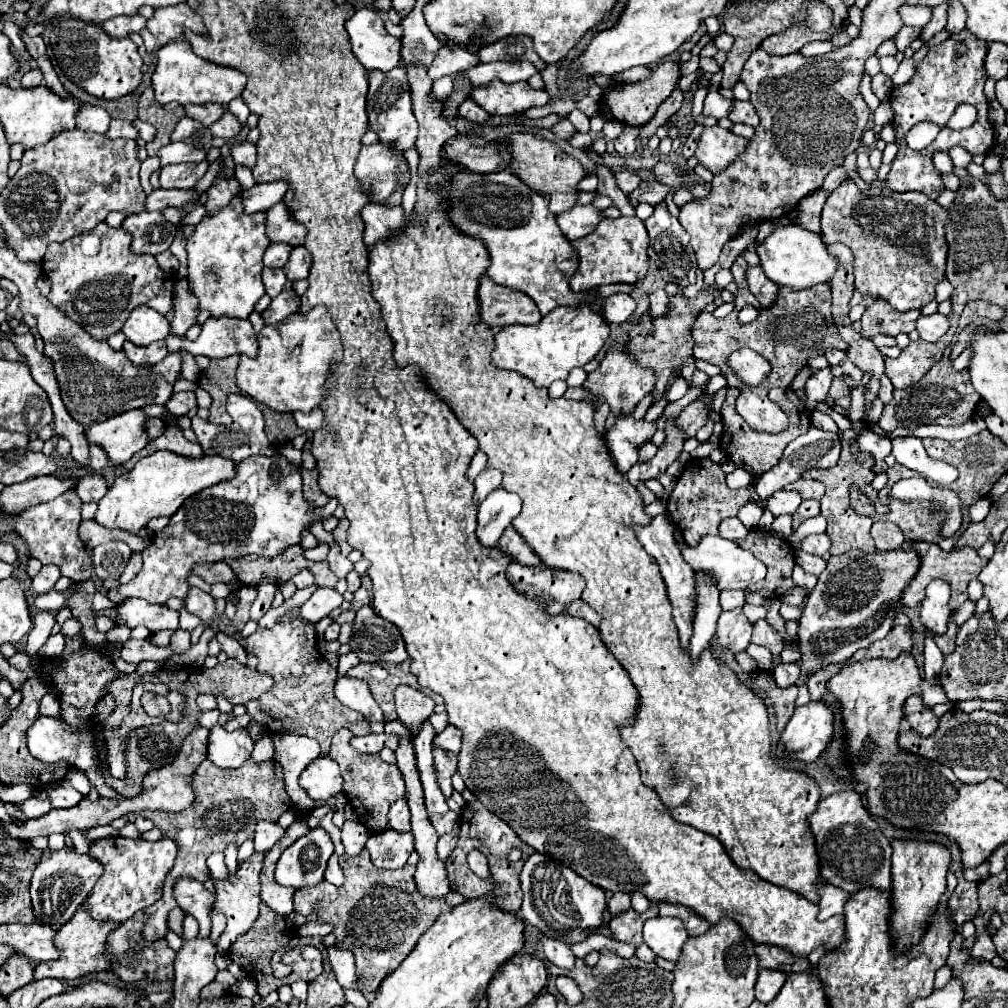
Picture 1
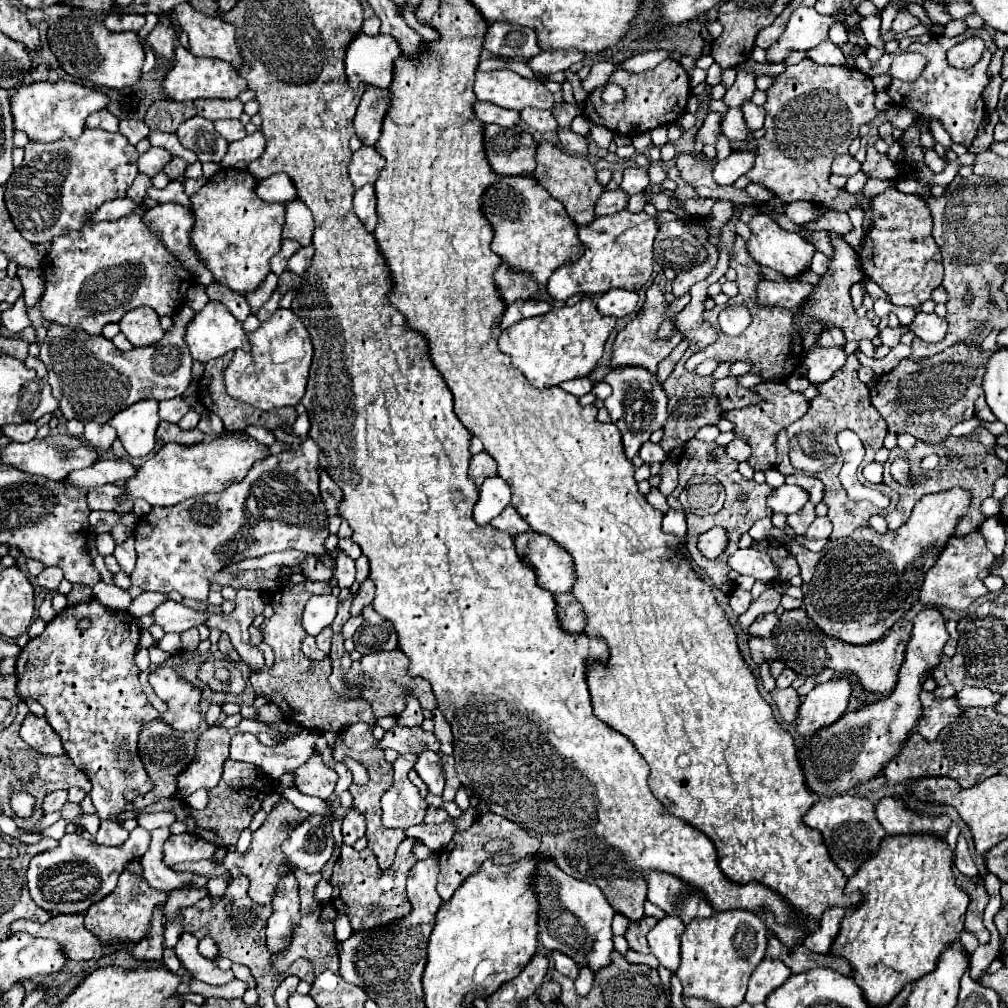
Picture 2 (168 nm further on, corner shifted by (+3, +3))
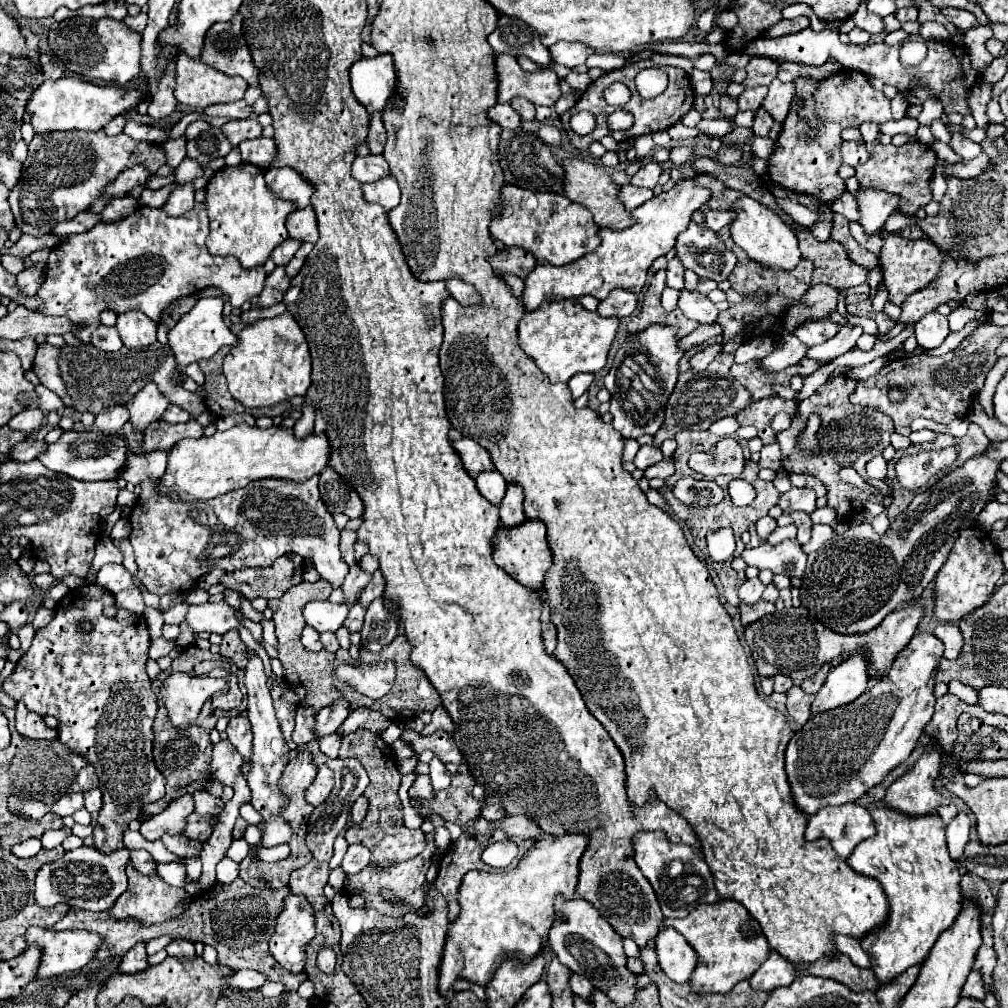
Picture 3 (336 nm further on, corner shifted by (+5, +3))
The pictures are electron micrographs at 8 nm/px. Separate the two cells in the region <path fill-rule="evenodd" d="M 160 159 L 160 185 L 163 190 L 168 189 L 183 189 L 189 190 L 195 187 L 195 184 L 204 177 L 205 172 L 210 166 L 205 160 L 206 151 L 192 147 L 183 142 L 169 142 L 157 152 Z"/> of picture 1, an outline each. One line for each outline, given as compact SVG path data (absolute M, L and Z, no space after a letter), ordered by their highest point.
M169 142L157 152L160 168L183 163L199 163L205 160L206 151L183 142Z
M203 160L199 163L183 163L160 168L161 188L163 190L173 188L183 190L192 189L204 177L209 166L207 160Z

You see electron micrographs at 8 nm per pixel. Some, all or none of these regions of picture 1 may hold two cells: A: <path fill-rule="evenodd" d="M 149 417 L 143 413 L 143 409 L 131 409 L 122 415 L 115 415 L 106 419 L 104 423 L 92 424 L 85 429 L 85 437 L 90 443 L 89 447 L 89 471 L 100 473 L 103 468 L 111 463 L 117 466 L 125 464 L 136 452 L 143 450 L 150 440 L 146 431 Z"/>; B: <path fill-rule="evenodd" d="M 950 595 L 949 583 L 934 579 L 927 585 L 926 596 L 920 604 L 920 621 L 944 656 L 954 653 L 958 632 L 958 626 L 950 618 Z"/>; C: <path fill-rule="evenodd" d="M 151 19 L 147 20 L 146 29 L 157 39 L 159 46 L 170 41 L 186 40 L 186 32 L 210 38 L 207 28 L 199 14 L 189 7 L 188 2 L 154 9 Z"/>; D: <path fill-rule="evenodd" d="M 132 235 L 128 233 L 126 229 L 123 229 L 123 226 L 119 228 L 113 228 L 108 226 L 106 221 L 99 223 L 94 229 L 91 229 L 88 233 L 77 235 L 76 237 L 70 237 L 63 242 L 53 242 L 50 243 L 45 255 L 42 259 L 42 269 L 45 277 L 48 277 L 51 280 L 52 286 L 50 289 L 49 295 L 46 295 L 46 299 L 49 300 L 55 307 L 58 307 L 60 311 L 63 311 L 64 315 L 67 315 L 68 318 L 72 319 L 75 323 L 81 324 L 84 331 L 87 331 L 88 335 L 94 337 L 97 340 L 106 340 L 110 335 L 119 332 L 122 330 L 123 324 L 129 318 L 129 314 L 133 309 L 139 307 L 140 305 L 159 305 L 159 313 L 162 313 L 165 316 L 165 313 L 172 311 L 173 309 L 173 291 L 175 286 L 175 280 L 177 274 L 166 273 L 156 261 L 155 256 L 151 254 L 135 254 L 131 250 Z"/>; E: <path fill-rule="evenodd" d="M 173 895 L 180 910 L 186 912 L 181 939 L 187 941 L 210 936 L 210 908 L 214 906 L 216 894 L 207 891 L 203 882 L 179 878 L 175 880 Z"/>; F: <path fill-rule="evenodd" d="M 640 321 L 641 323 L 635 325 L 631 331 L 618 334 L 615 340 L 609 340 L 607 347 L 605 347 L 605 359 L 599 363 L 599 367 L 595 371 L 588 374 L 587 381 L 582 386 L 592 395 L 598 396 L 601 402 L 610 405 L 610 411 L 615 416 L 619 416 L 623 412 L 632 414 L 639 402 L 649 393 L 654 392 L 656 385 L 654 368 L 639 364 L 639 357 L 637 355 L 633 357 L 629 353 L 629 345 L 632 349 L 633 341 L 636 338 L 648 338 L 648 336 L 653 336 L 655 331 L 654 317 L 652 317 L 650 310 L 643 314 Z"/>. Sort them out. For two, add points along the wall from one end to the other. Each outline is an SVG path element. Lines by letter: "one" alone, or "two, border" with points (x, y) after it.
A: two, border (90, 443), (93, 442), (99, 445), (106, 453), (110, 462)
B: two, border (950, 619), (946, 630), (942, 634), (932, 635)
C: one
D: one
E: two, border (186, 914), (189, 913), (197, 921), (198, 935)
F: one

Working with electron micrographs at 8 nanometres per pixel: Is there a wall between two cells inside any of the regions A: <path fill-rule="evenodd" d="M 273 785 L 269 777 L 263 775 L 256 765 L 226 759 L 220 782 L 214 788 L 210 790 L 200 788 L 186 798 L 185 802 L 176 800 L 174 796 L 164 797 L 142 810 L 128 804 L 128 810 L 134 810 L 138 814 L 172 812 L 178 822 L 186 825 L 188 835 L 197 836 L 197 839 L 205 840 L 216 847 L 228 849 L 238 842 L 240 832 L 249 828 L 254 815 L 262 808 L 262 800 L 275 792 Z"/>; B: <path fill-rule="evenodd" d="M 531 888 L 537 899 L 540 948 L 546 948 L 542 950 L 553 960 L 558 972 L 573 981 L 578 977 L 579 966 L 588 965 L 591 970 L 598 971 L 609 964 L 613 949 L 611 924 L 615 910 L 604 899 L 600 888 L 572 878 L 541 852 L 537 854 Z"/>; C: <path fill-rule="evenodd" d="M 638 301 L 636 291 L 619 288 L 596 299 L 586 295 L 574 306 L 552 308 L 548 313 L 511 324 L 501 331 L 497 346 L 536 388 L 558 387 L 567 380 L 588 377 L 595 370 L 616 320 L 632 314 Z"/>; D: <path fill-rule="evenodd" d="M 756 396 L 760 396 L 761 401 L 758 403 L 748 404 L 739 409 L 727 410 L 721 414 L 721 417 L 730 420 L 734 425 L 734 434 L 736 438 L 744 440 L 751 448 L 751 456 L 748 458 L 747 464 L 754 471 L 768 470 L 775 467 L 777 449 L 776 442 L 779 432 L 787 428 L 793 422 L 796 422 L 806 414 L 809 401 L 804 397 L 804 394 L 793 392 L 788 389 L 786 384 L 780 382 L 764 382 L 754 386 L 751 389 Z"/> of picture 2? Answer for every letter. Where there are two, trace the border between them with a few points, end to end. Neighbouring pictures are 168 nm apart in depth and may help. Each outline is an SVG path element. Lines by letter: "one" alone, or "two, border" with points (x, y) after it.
A: two, border (209, 790), (207, 792), (207, 804), (202, 809), (190, 806), (185, 800)
B: two, border (546, 952), (549, 950), (559, 950), (565, 953), (578, 966)
C: two, border (596, 299), (596, 308), (601, 313), (612, 315), (616, 319)
D: one

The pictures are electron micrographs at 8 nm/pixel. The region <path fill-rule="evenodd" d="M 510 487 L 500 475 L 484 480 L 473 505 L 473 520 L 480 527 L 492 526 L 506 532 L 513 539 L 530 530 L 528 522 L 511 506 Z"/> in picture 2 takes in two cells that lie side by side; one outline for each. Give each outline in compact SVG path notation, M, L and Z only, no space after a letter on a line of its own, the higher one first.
M500 475L484 480L479 486L479 496L473 505L473 520L480 527L487 527L491 520L502 514L507 506L511 506L510 487Z
M507 506L502 514L496 516L496 519L491 520L489 525L495 528L495 530L506 532L513 539L519 536L519 534L523 534L523 532L528 532L528 530L530 530L528 522L516 512L513 506Z

